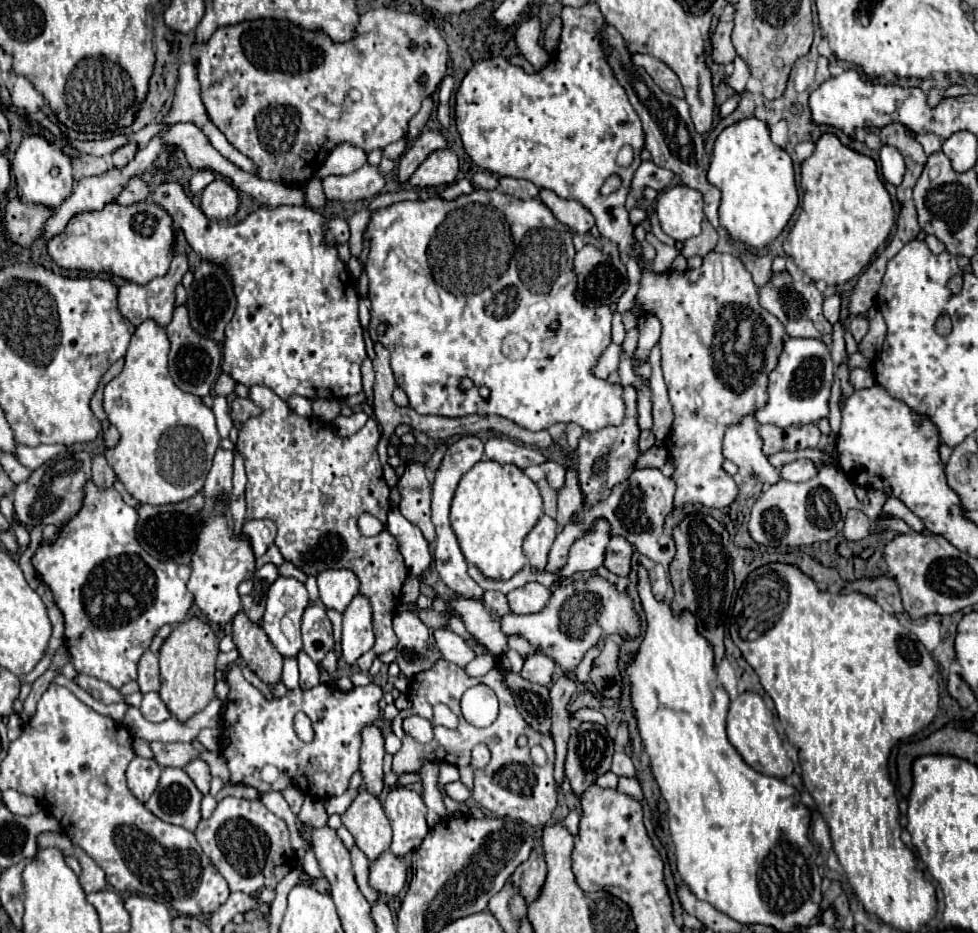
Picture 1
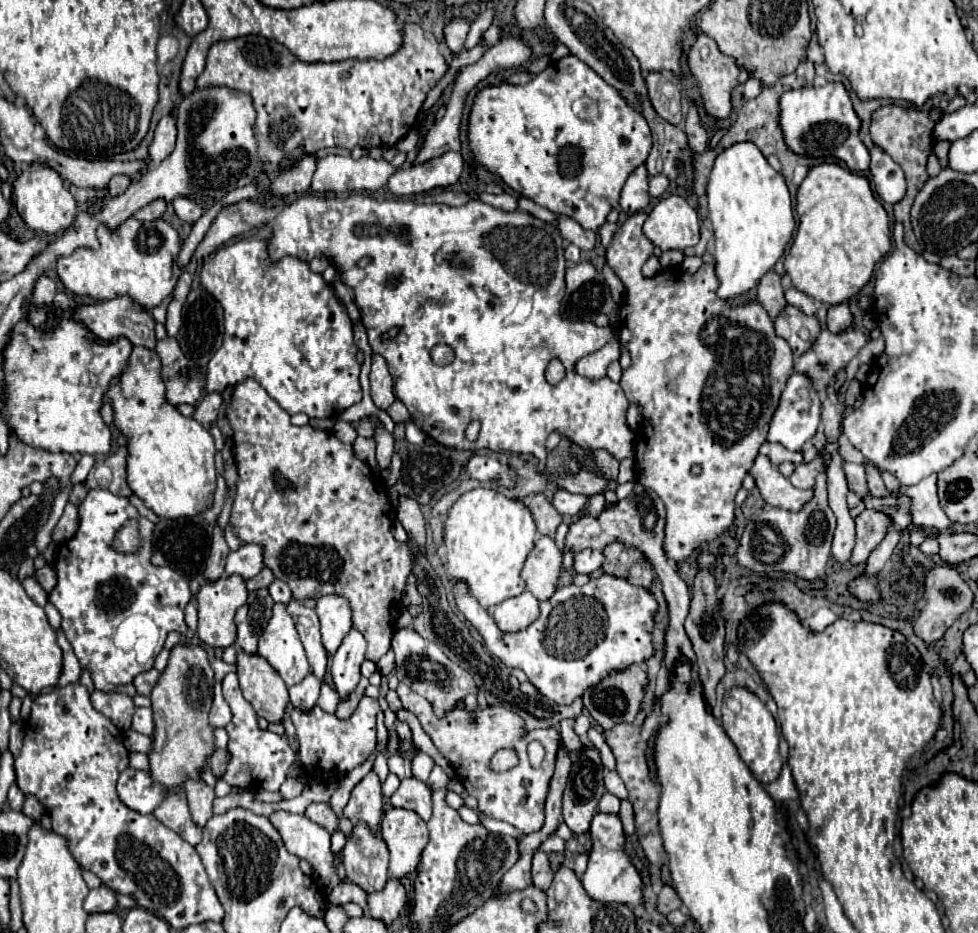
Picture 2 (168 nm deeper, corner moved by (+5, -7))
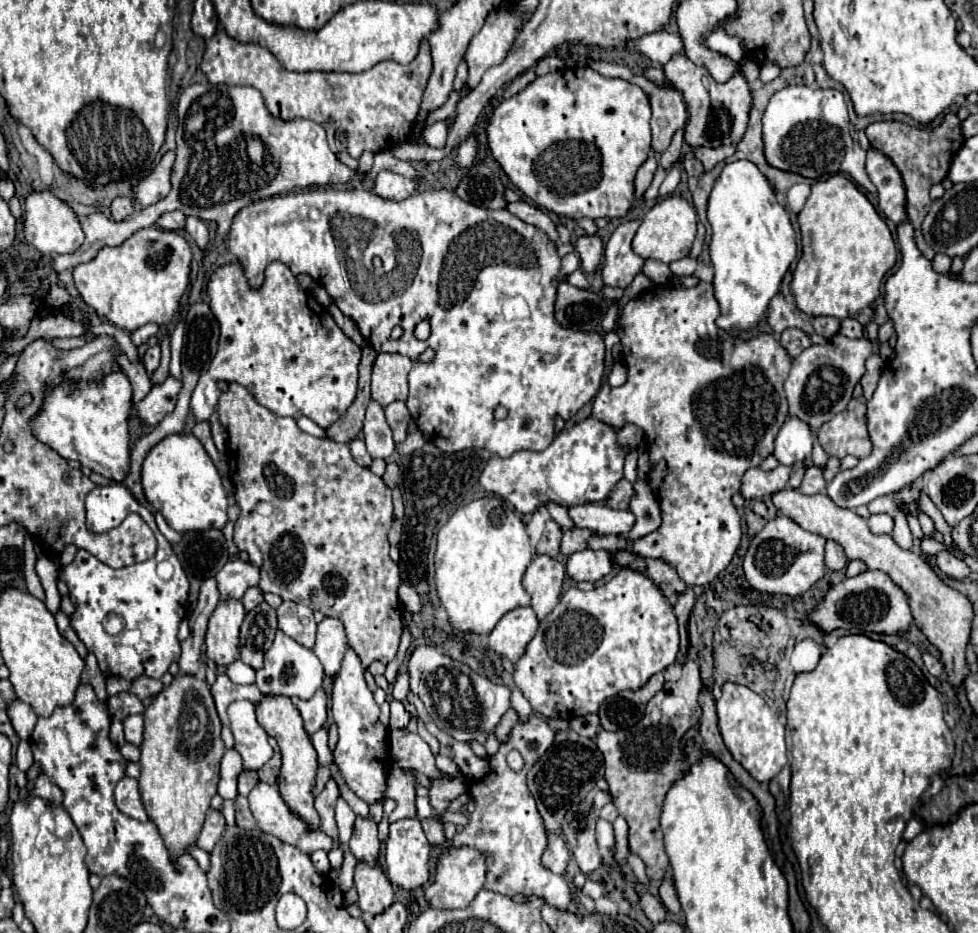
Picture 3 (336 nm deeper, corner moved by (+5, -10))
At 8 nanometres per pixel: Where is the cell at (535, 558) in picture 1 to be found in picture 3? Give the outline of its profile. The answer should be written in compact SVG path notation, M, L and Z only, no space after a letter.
M537 555L527 567L523 587L531 595L531 609L539 621L545 619L545 615L559 603L563 579L565 567L547 555Z

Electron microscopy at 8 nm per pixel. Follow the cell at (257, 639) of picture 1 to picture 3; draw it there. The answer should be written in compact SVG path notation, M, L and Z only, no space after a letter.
M263 697L261 705L257 707L257 721L267 731L267 735L277 741L279 751L281 751L283 765L281 765L281 771L277 777L277 789L279 789L283 801L289 805L289 809L299 819L305 819L305 823L309 823L309 827L319 829L317 811L313 807L315 775L317 775L317 767L319 767L317 751L311 745L311 739L303 727L303 719L301 719L297 707L291 703L289 697Z

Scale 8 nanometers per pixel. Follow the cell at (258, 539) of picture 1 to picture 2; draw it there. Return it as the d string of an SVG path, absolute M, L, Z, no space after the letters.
M243 544L239 550L229 552L225 562L225 574L239 574L243 580L257 576L263 568L261 544Z

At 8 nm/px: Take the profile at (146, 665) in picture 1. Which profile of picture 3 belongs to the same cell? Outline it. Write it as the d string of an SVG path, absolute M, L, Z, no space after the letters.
M137 677L133 683L131 683L131 691L139 697L139 699L145 699L149 695L157 695L159 691L163 689L163 683L159 679L151 679L151 677Z

